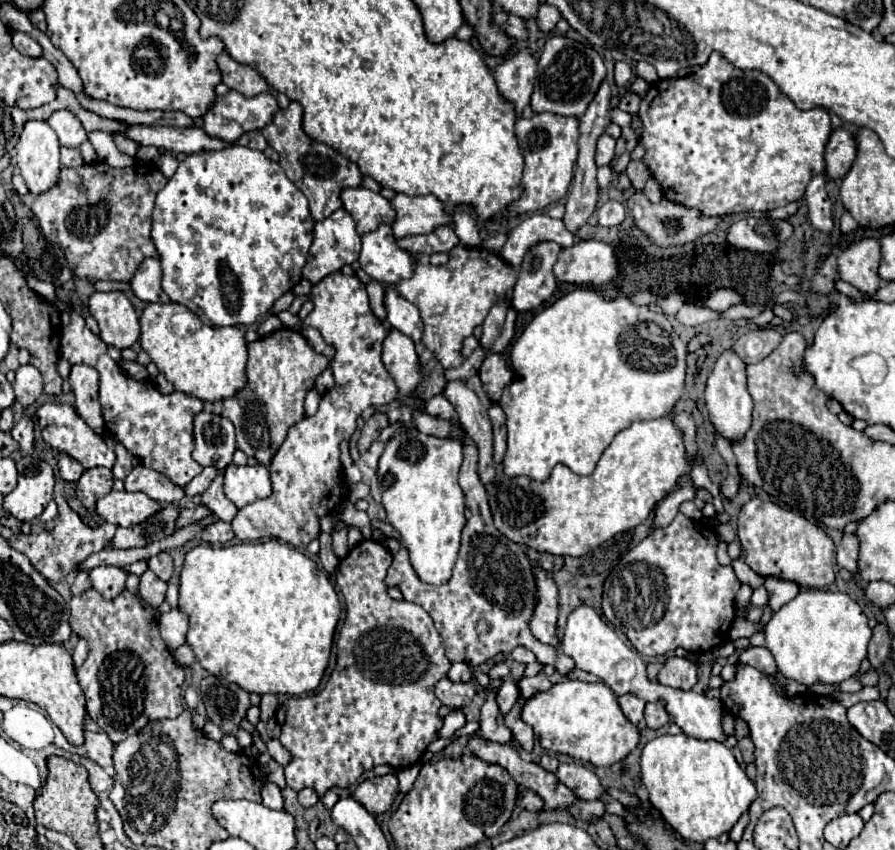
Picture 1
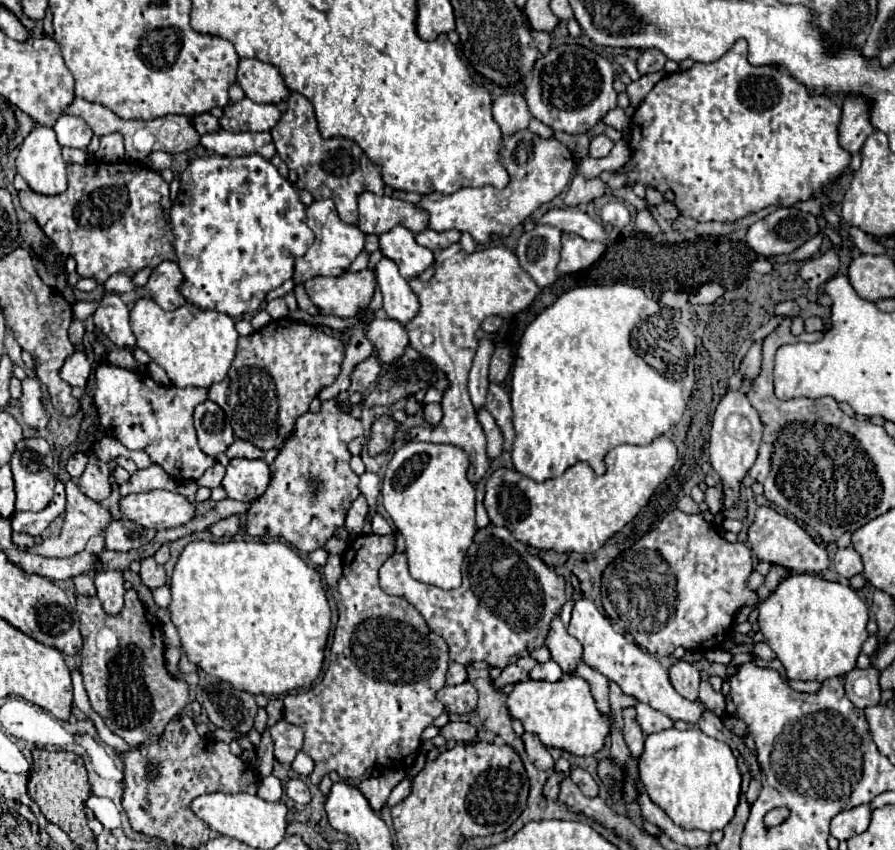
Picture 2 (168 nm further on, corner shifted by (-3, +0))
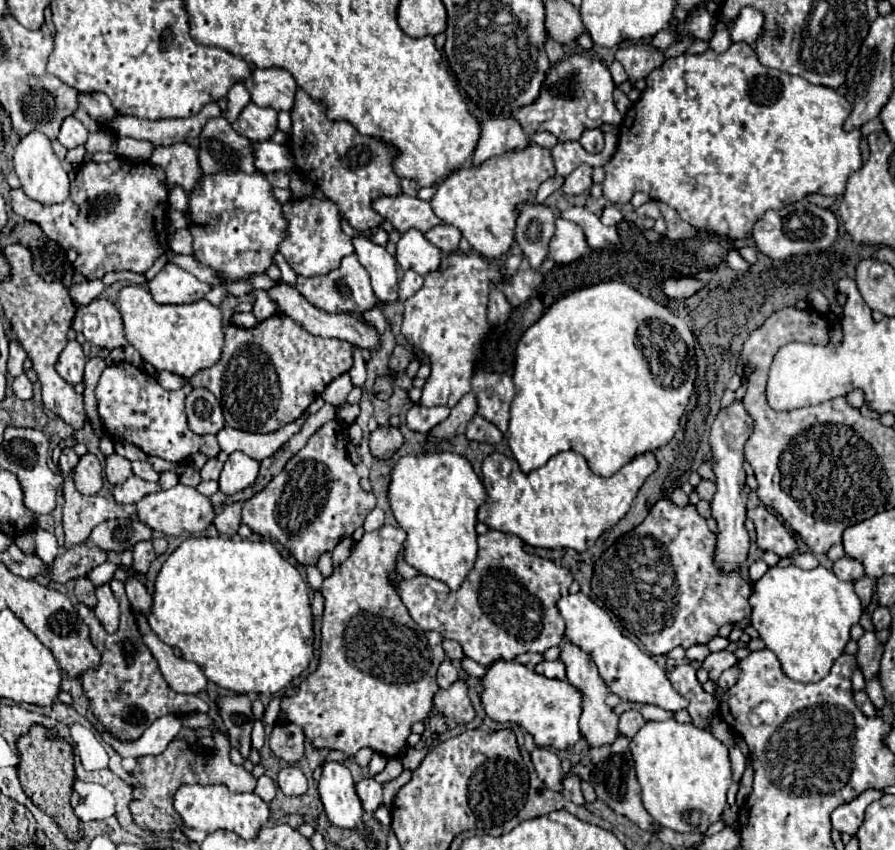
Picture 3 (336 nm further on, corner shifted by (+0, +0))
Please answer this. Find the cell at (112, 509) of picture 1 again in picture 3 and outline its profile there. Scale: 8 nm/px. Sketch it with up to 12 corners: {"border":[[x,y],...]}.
{"border":[[195,487],[147,495],[137,515],[163,535],[205,531],[215,509]]}

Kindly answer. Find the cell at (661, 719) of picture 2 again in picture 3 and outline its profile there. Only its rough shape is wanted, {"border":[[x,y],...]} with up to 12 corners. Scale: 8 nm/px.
{"border":[[639,711],[619,717],[619,733],[633,737],[645,725]]}

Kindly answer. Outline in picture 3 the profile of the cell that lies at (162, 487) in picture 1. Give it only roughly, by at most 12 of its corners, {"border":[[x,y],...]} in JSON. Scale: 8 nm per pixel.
{"border":[[141,477],[113,487],[117,503],[137,503],[161,487]]}

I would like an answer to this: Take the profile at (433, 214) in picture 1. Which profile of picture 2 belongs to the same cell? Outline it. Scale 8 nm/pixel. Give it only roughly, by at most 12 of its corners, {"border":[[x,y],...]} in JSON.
{"border":[[530,129],[504,139],[502,191],[424,195],[428,229],[506,239],[568,187],[574,155]]}

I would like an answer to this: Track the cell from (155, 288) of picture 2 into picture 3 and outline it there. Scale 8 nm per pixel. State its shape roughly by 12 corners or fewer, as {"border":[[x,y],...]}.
{"border":[[167,263],[151,281],[157,303],[195,303],[211,289]]}

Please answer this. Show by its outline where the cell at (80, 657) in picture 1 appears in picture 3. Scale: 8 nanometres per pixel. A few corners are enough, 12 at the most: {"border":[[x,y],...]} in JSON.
{"border":[[175,715],[157,719],[137,741],[101,733],[121,757],[159,755],[181,731]]}

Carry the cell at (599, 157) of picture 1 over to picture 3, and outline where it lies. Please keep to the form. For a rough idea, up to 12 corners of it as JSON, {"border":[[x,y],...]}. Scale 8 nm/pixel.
{"border":[[587,129],[581,147],[589,153],[603,149],[603,131]]}

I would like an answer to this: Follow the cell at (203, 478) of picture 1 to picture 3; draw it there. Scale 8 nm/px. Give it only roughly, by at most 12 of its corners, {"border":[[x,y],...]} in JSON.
{"border":[[211,457],[201,469],[203,479],[219,479],[223,463]]}

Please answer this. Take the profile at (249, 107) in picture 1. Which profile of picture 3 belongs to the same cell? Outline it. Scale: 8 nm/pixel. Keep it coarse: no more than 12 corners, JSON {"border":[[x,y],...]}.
{"border":[[249,103],[233,129],[251,141],[271,139],[277,111]]}

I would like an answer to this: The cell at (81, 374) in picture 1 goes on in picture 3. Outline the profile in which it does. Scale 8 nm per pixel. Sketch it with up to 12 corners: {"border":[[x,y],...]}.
{"border":[[77,341],[61,351],[55,369],[71,385],[83,381],[85,353]]}

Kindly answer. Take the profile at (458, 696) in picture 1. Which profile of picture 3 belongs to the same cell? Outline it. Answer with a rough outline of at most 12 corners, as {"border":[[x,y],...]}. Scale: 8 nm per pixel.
{"border":[[465,681],[439,689],[433,705],[457,723],[475,717]]}

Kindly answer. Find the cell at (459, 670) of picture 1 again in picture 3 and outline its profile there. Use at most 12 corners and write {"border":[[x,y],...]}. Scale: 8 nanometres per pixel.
{"border":[[443,661],[437,669],[437,685],[441,689],[453,685],[457,675],[451,661]]}

